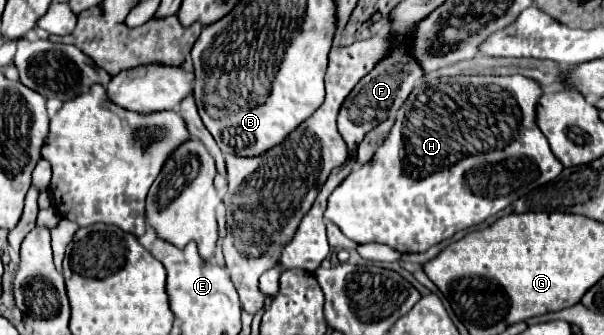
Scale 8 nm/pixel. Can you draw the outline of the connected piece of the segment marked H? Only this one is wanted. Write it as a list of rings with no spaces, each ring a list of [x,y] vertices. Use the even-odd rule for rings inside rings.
[[[462,75],[462,77],[440,77],[440,79],[420,81],[416,85],[416,89],[408,95],[404,105],[398,109],[396,123],[394,123],[390,135],[386,137],[386,141],[380,145],[380,149],[372,157],[372,161],[368,161],[362,167],[352,169],[352,173],[332,191],[324,217],[328,221],[332,221],[334,225],[338,225],[340,231],[356,243],[382,243],[382,245],[396,249],[398,253],[422,253],[428,247],[432,247],[444,239],[450,239],[456,231],[468,229],[476,223],[482,223],[490,215],[496,215],[498,211],[508,207],[514,199],[518,199],[518,197],[530,193],[532,189],[552,181],[562,171],[562,163],[554,157],[554,153],[548,147],[546,137],[542,135],[542,131],[538,129],[538,125],[534,121],[534,107],[536,107],[536,101],[540,95],[542,95],[540,85],[534,79],[528,79],[522,75],[510,75],[510,77],[464,77]],[[478,145],[504,145],[504,147],[494,147],[494,149],[488,149],[484,153],[478,153]]]

